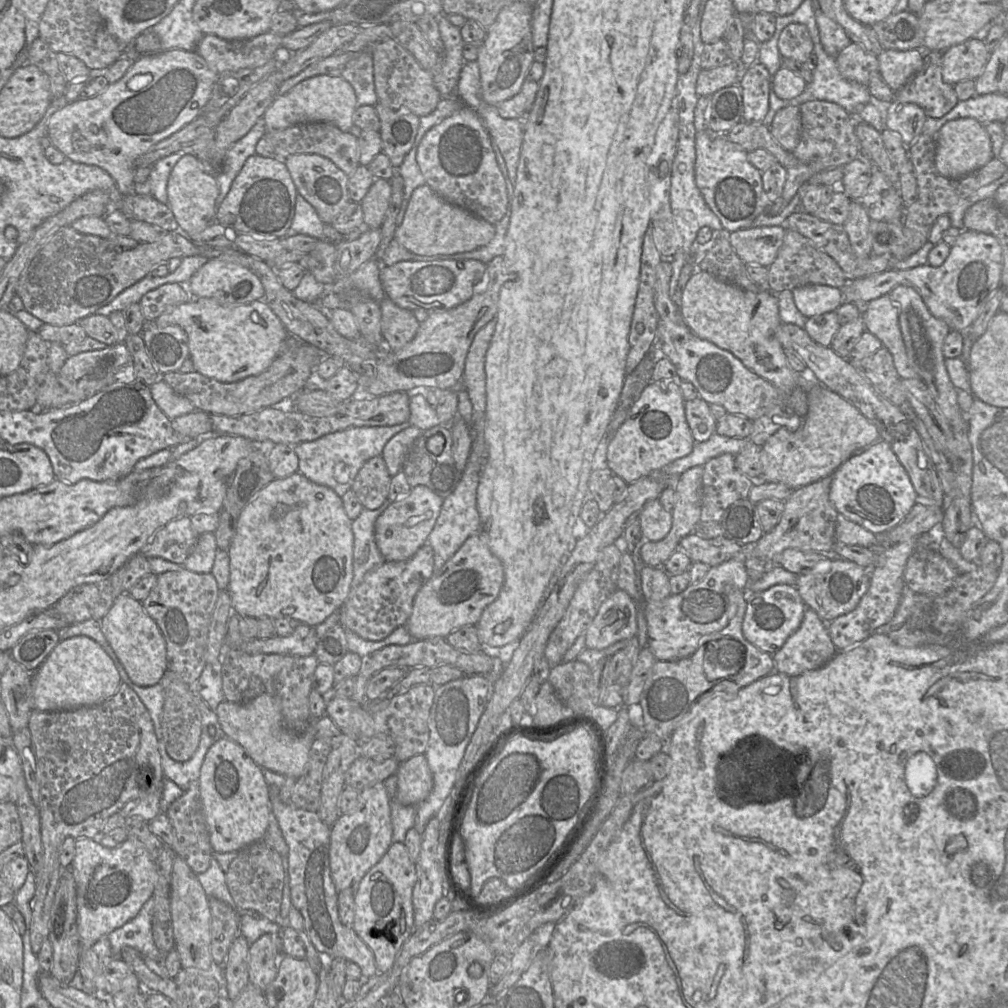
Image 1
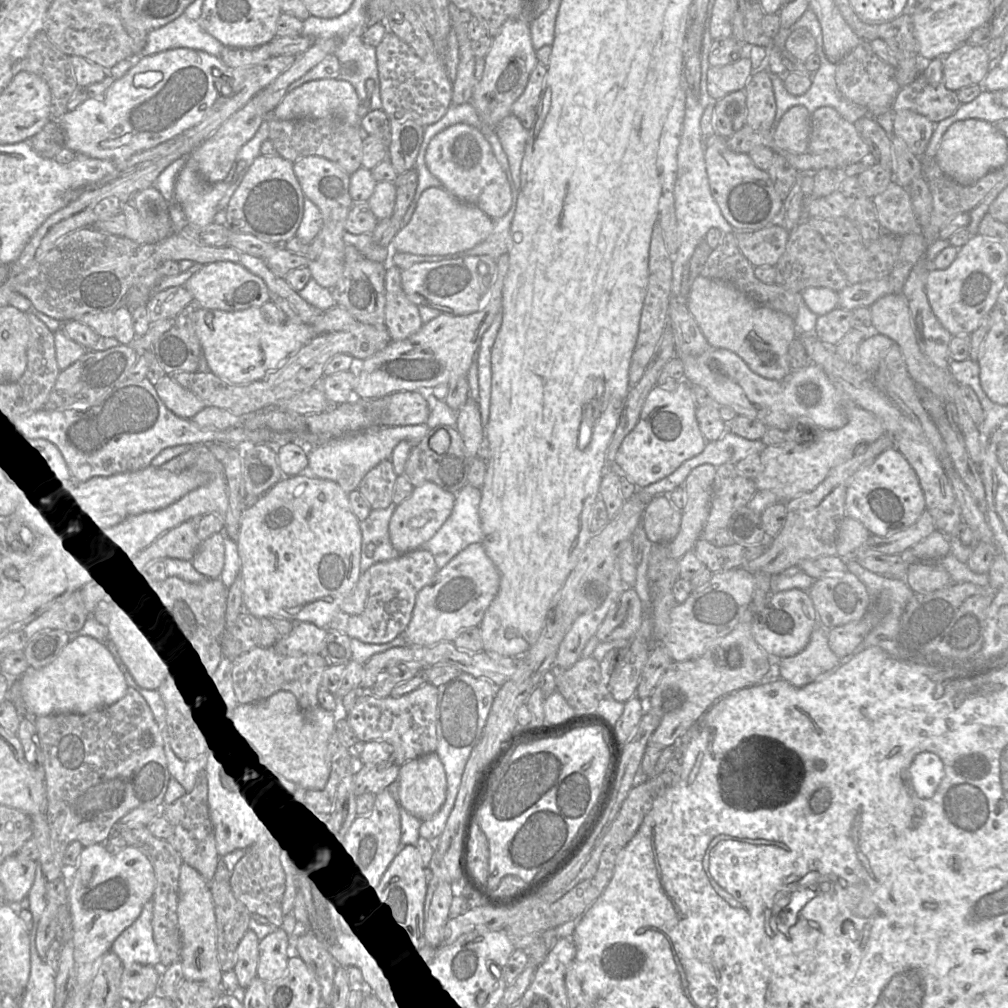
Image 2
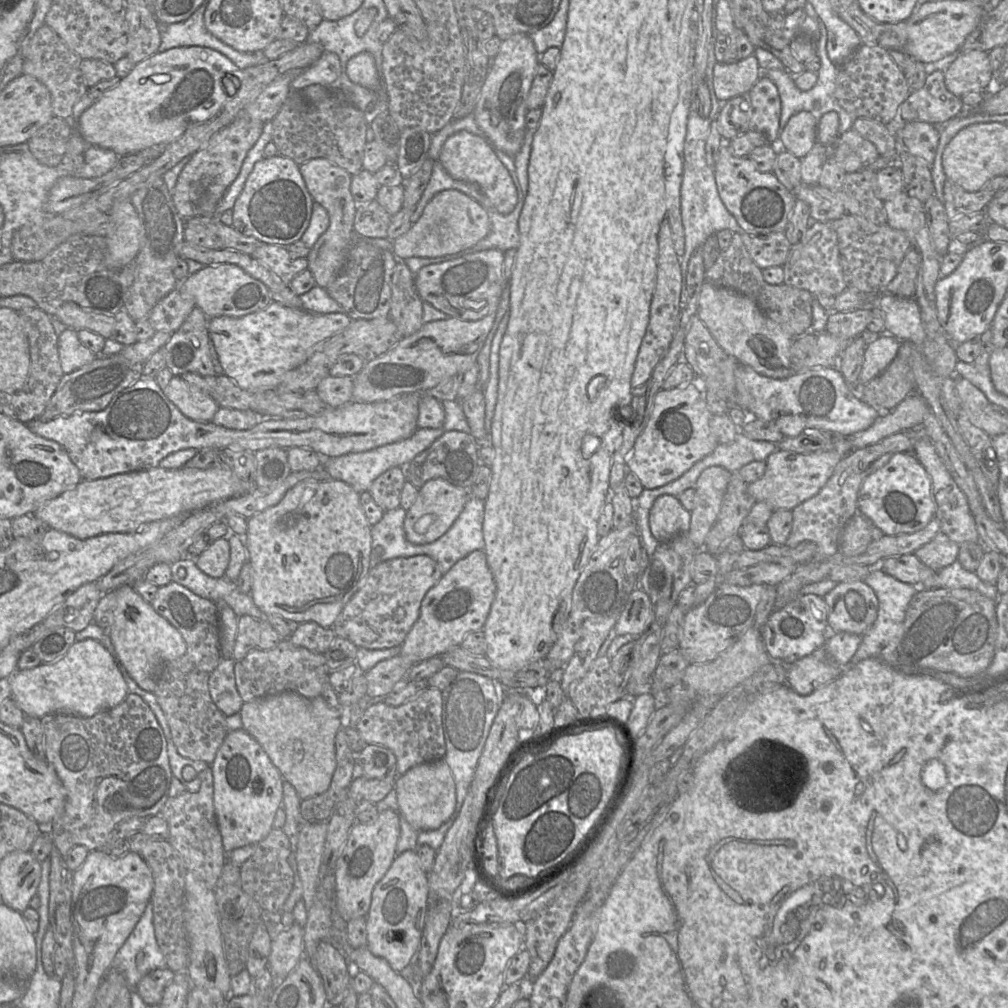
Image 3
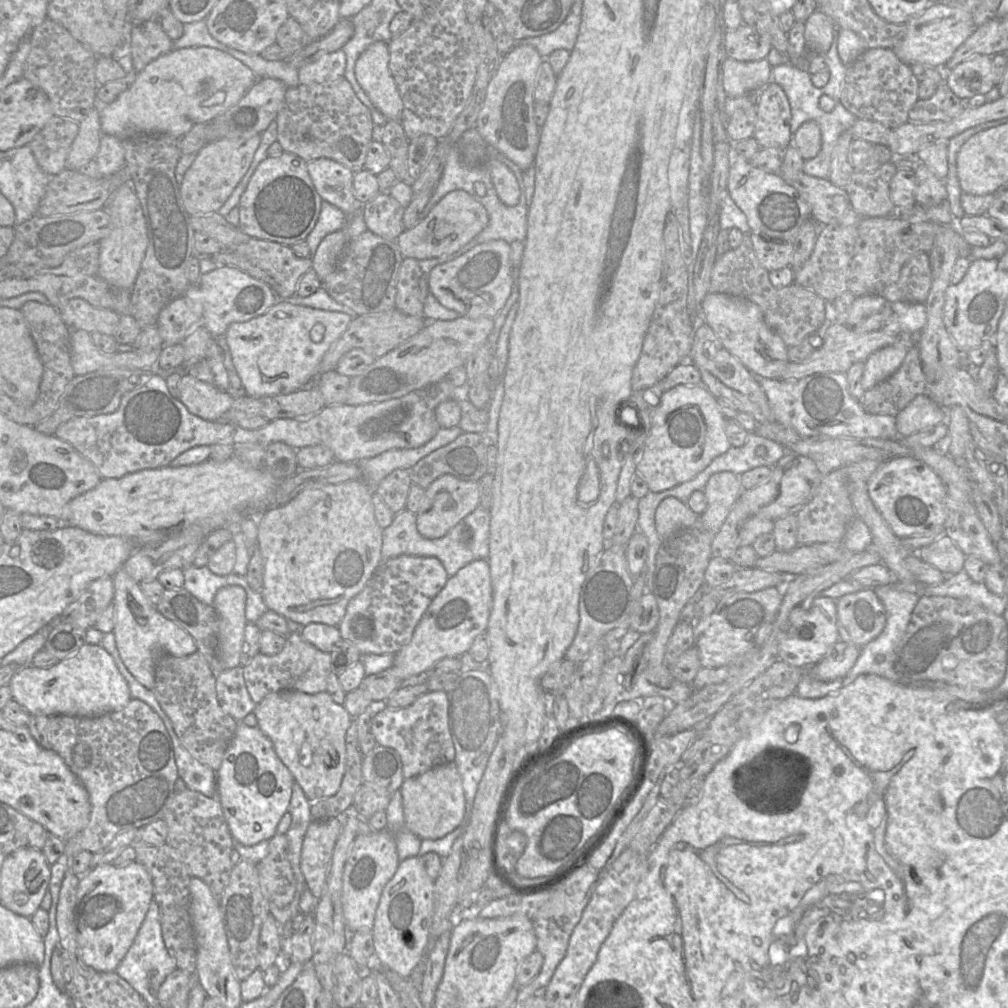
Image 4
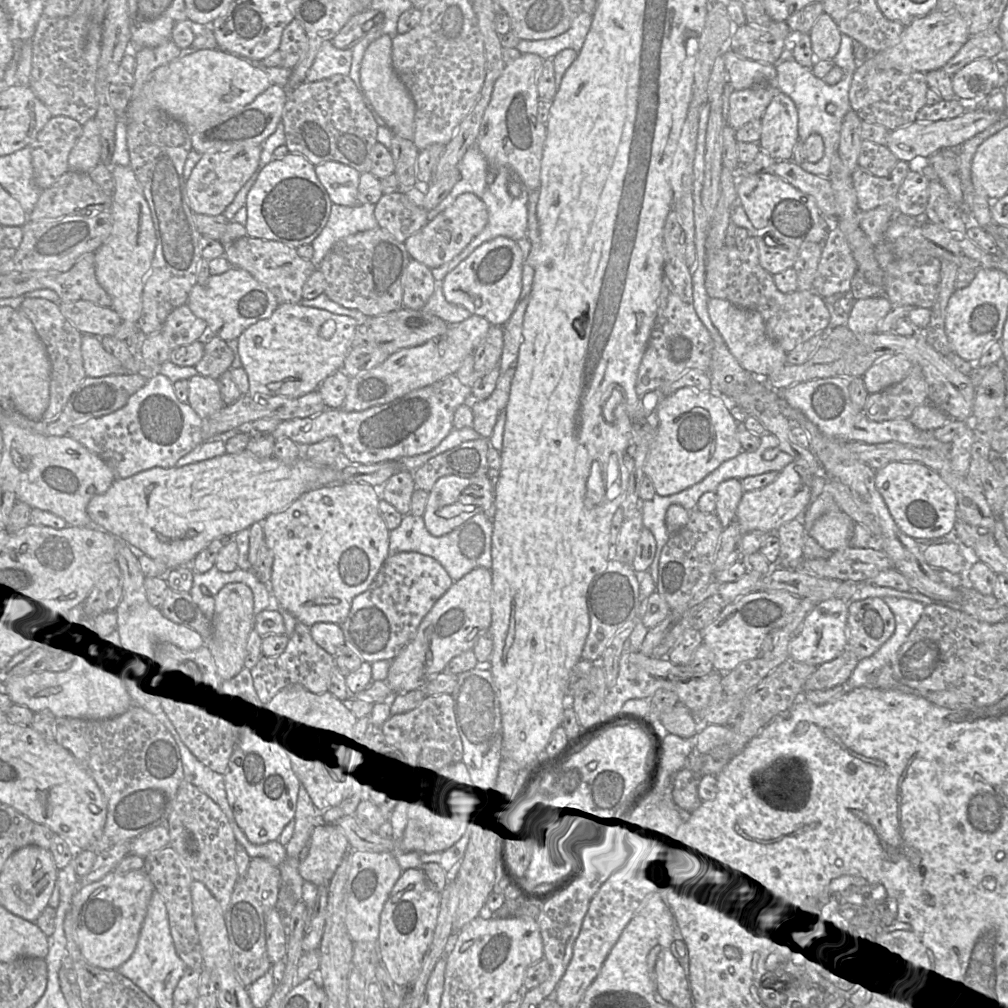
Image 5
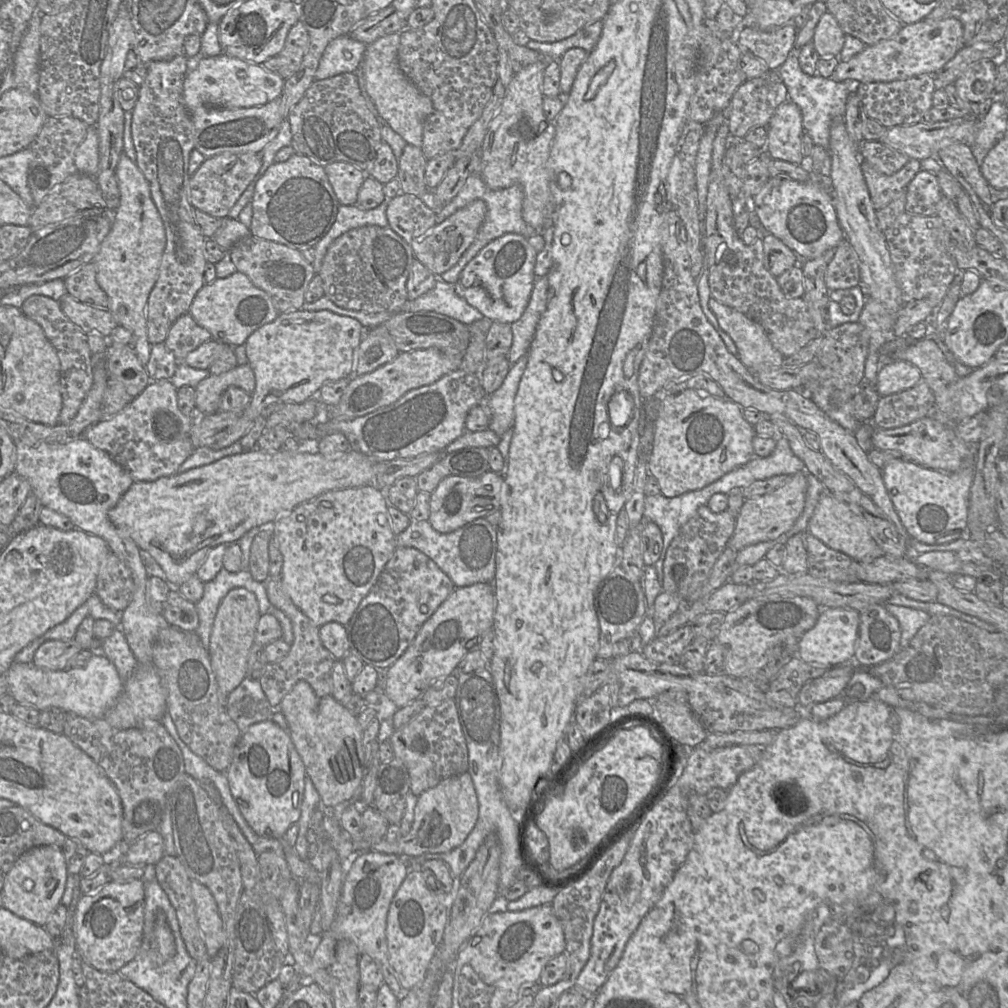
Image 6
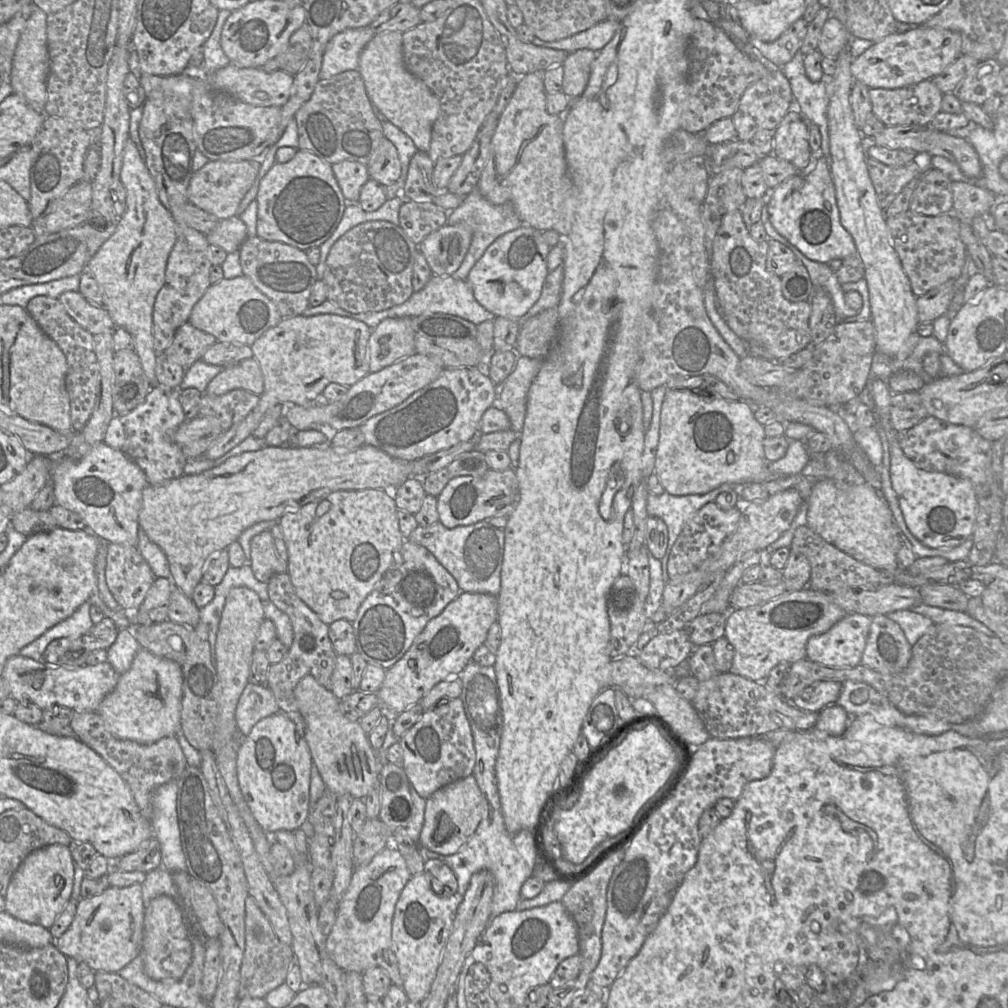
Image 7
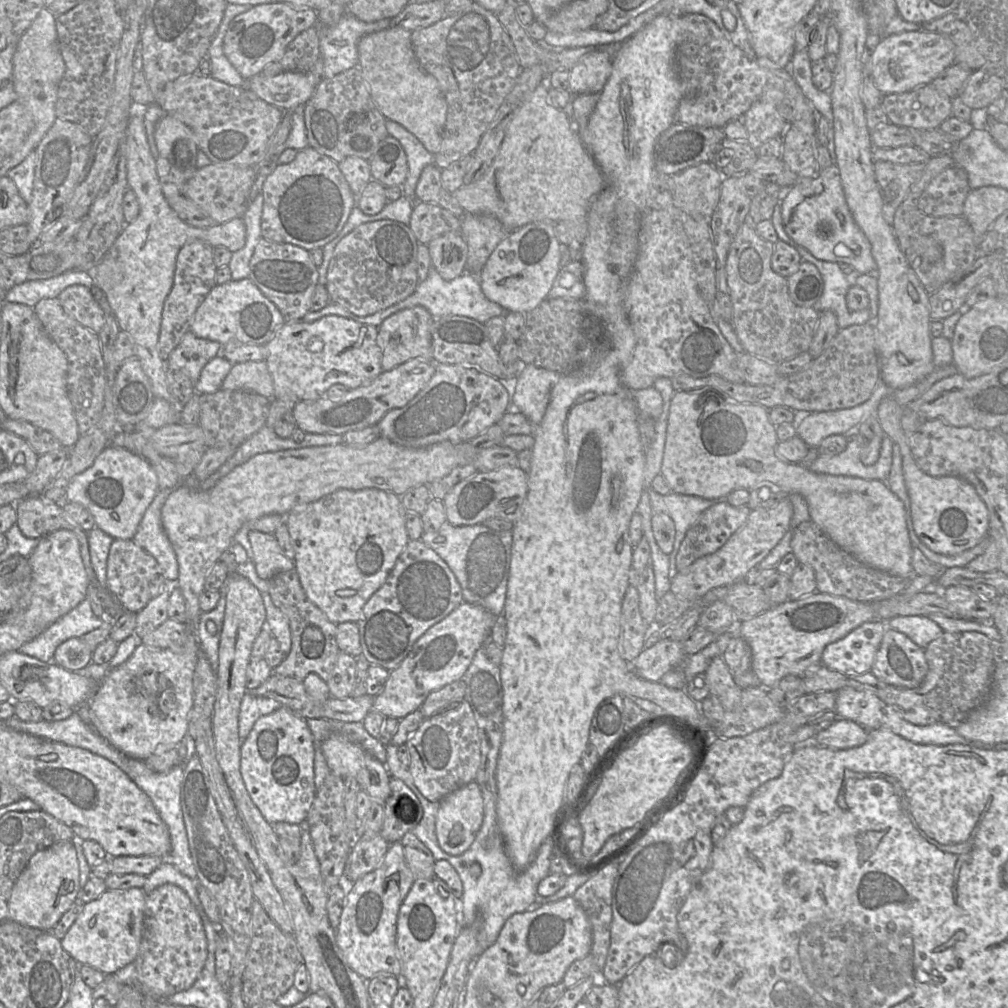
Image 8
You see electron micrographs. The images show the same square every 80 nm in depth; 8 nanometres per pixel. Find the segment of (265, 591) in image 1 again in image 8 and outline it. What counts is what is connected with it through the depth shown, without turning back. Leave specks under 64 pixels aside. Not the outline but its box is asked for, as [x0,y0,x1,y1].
[285,488,410,624]

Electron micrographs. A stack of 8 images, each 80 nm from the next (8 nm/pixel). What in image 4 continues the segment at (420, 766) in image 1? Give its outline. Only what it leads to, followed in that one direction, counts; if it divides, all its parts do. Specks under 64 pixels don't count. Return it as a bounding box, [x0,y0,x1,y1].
[399,763,466,840]

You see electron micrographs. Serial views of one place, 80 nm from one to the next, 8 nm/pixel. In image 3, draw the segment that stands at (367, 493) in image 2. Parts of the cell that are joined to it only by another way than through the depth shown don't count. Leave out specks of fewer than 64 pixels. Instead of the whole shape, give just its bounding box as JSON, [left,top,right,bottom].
[367,467,406,512]

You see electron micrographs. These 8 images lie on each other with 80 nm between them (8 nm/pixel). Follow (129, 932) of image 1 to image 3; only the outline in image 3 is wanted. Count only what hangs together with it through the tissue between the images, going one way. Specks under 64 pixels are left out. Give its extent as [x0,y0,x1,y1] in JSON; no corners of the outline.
[114,902,166,990]

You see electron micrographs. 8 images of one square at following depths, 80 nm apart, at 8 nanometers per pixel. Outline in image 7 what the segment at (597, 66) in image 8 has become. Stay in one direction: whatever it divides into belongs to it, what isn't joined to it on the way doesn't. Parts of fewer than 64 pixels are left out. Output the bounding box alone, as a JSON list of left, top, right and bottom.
[562,49,597,98]

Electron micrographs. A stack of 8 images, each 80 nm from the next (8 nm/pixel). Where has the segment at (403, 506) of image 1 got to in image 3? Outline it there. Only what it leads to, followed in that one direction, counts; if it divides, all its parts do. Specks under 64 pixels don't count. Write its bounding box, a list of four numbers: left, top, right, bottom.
[404,478,470,545]

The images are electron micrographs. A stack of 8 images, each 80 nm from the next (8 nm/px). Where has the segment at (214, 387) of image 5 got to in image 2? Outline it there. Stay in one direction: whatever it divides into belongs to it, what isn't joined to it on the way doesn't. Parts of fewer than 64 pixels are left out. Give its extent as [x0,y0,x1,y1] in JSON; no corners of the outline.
[154,375,206,420]

